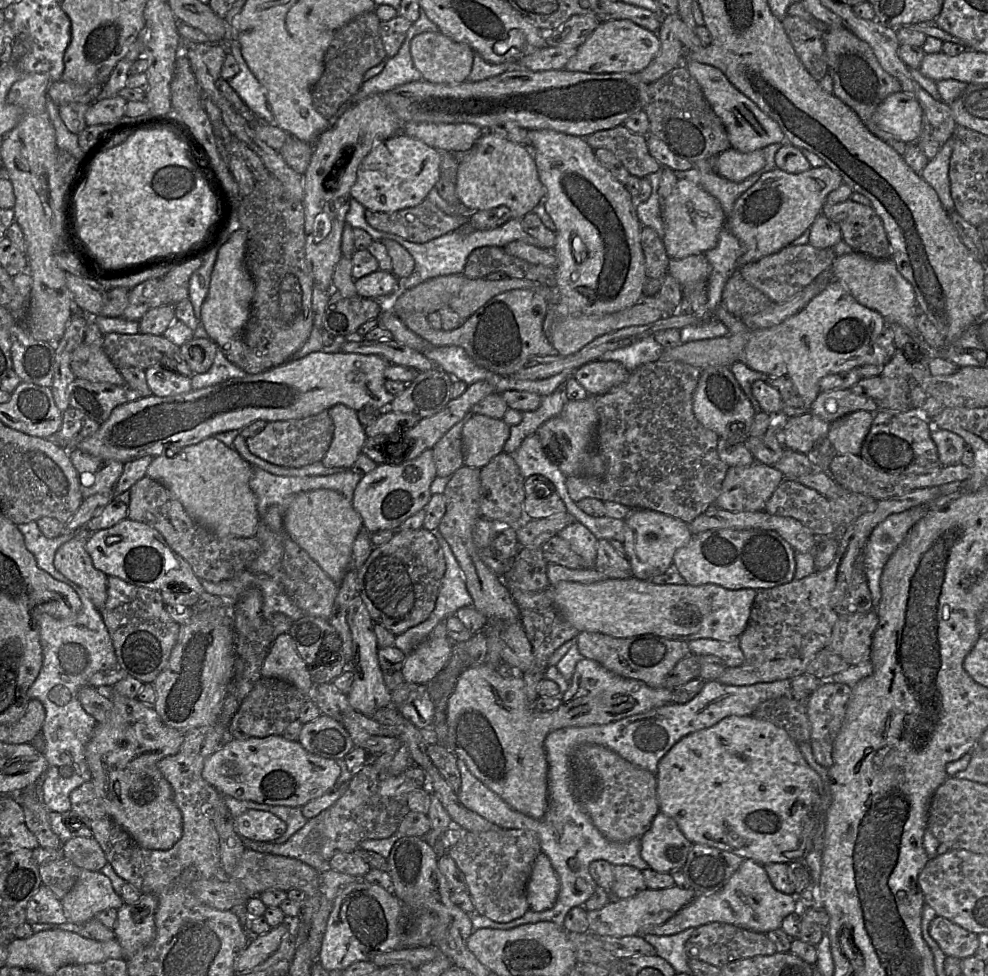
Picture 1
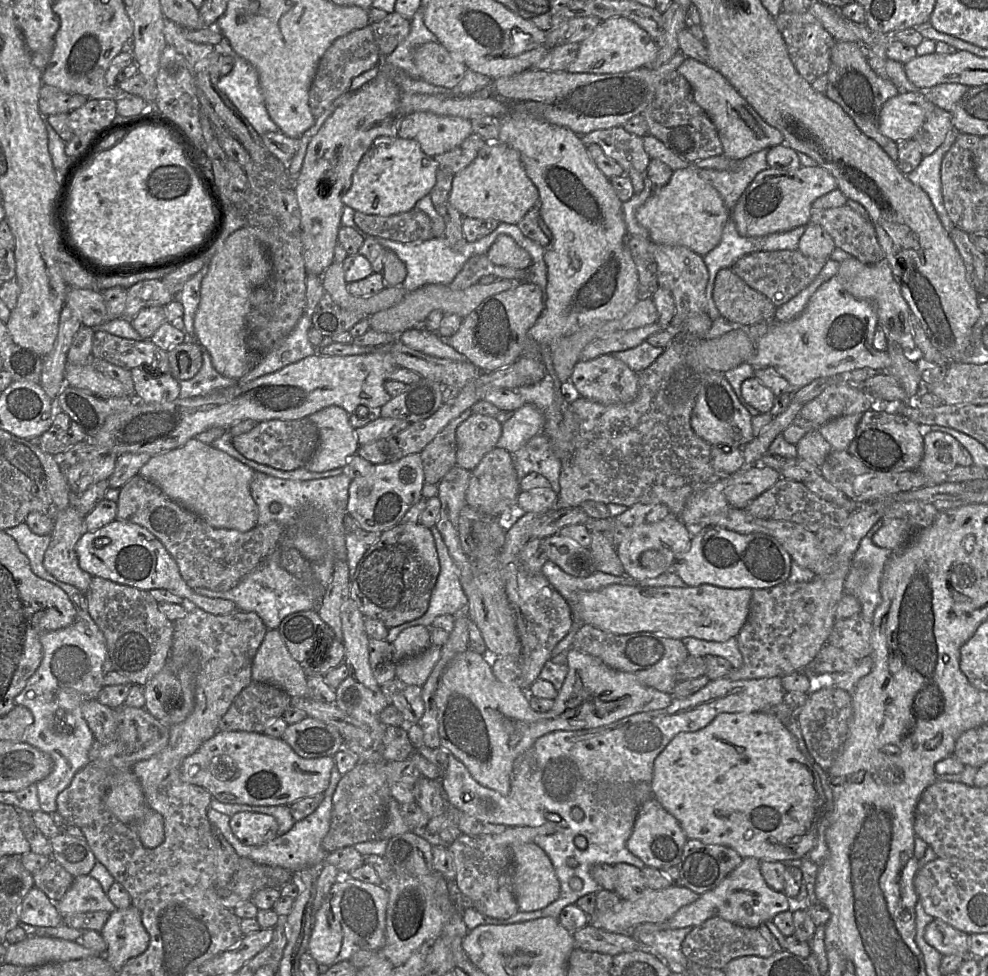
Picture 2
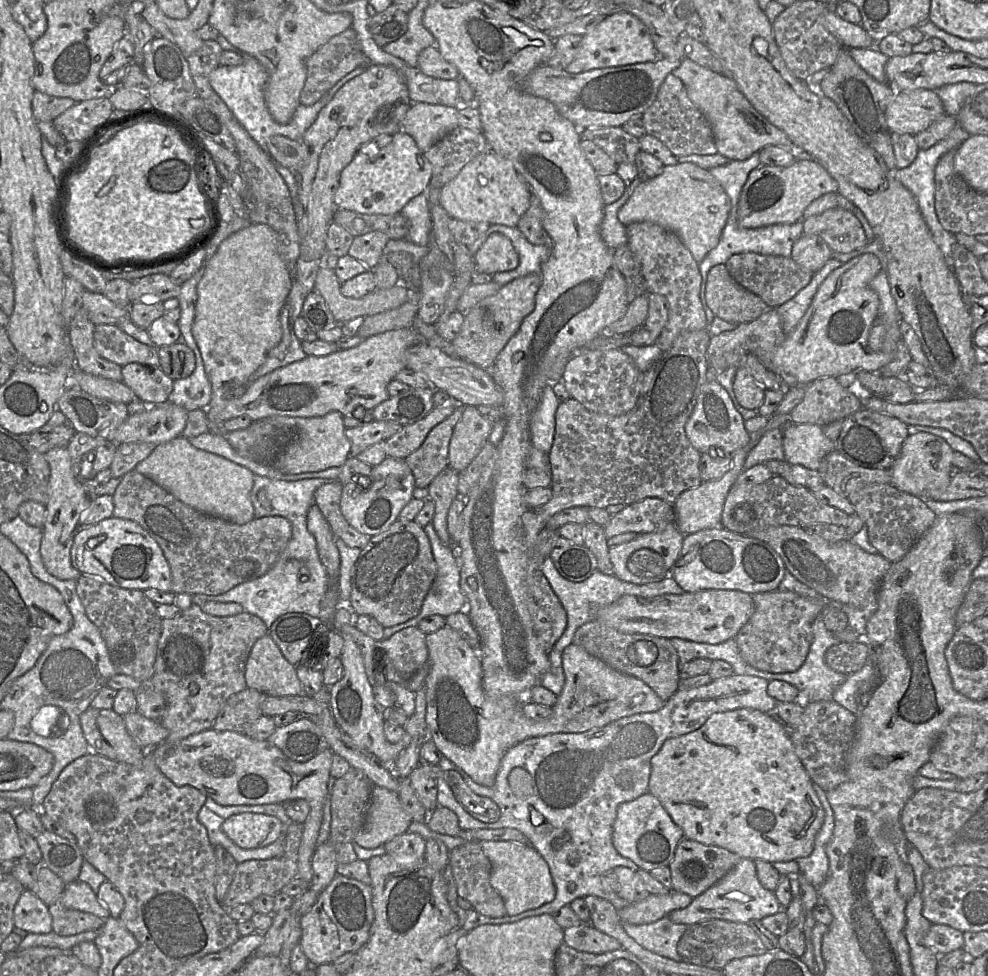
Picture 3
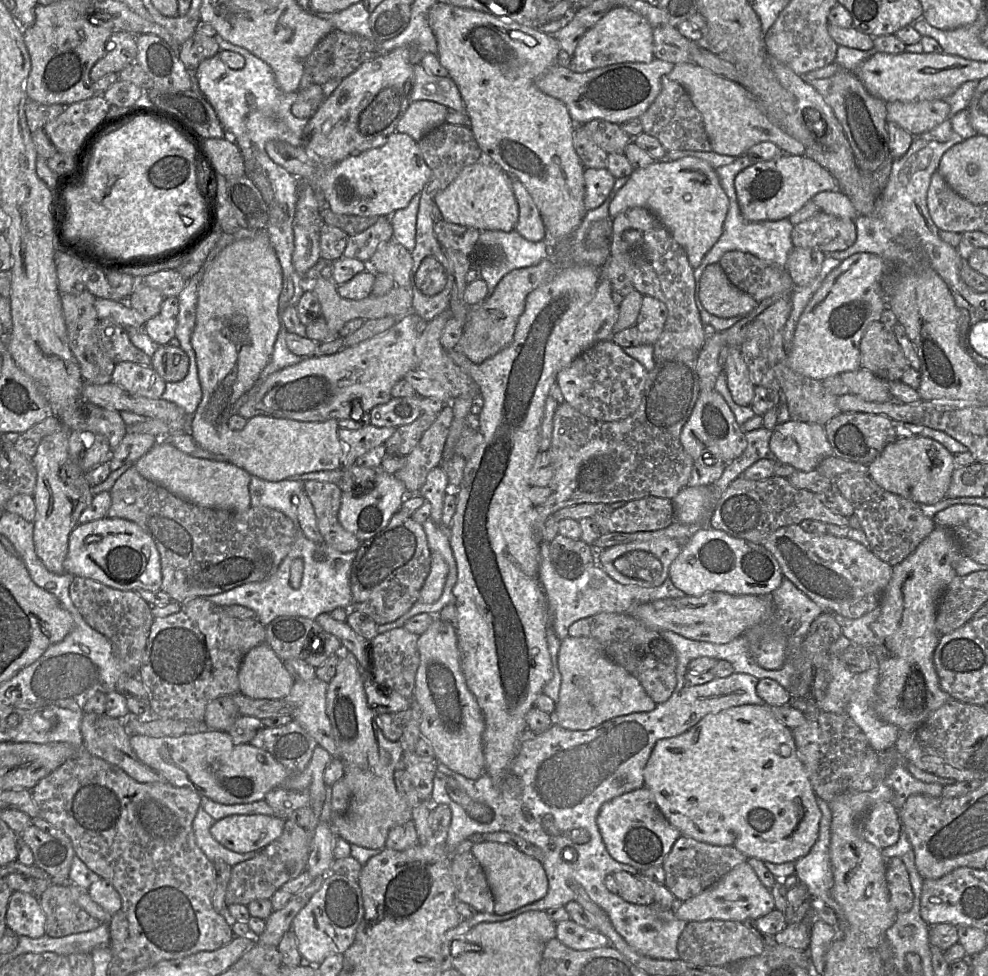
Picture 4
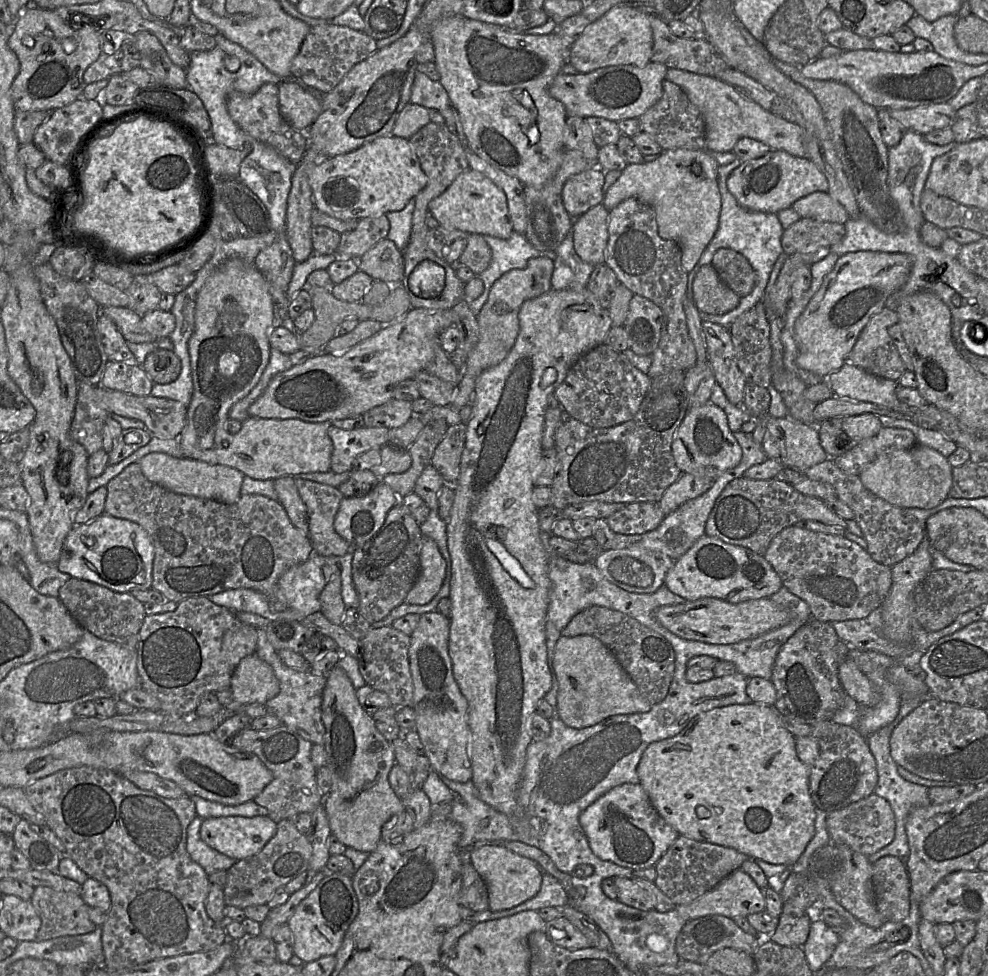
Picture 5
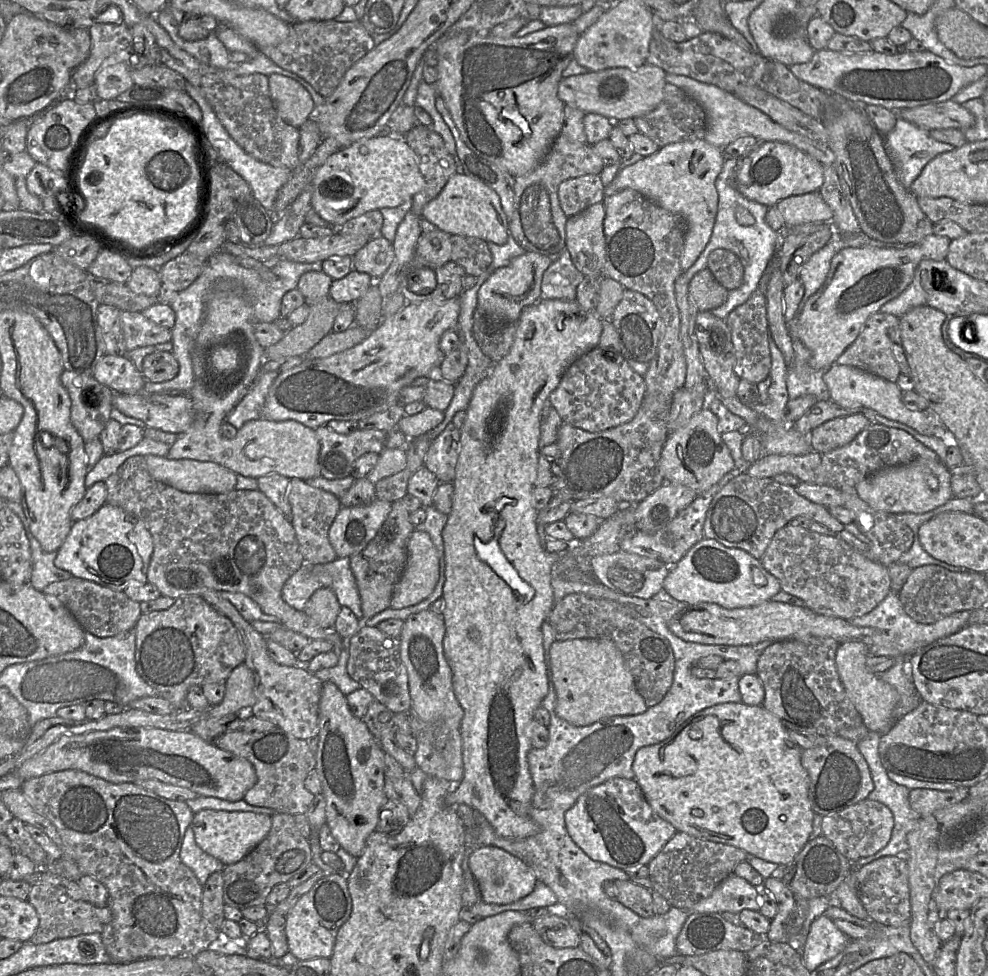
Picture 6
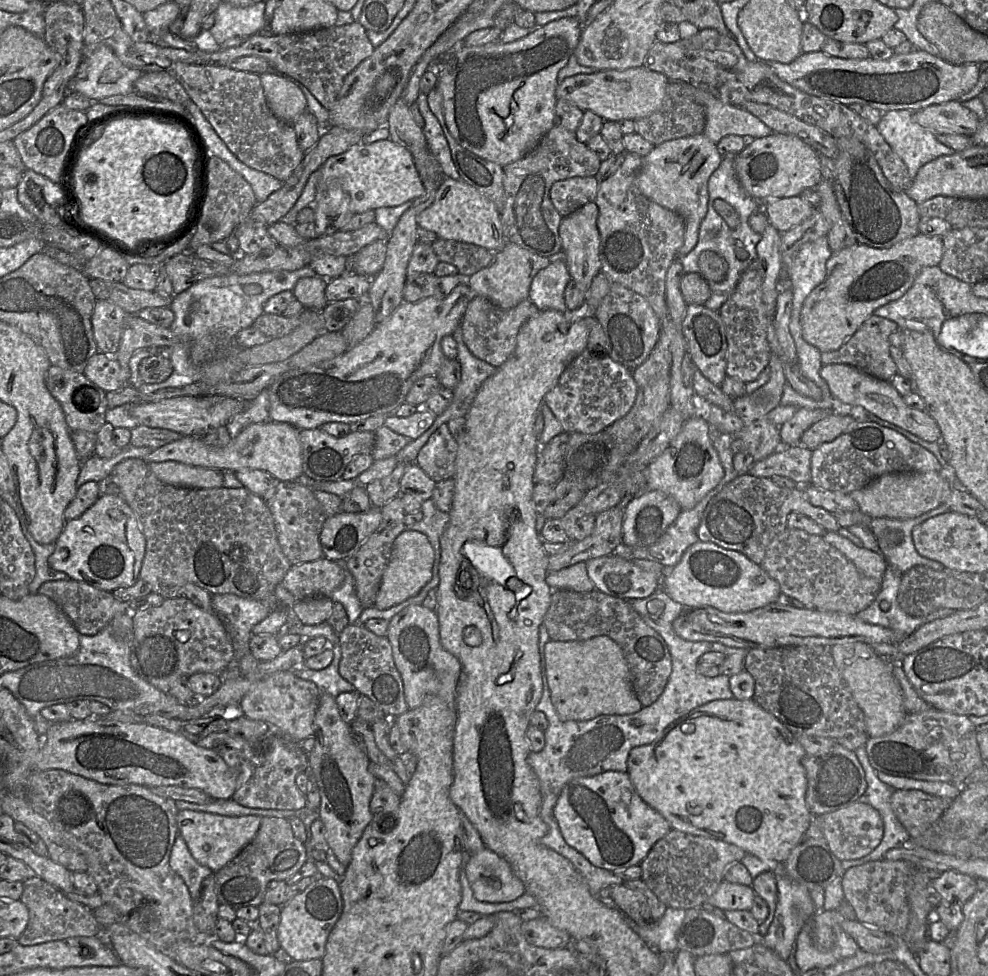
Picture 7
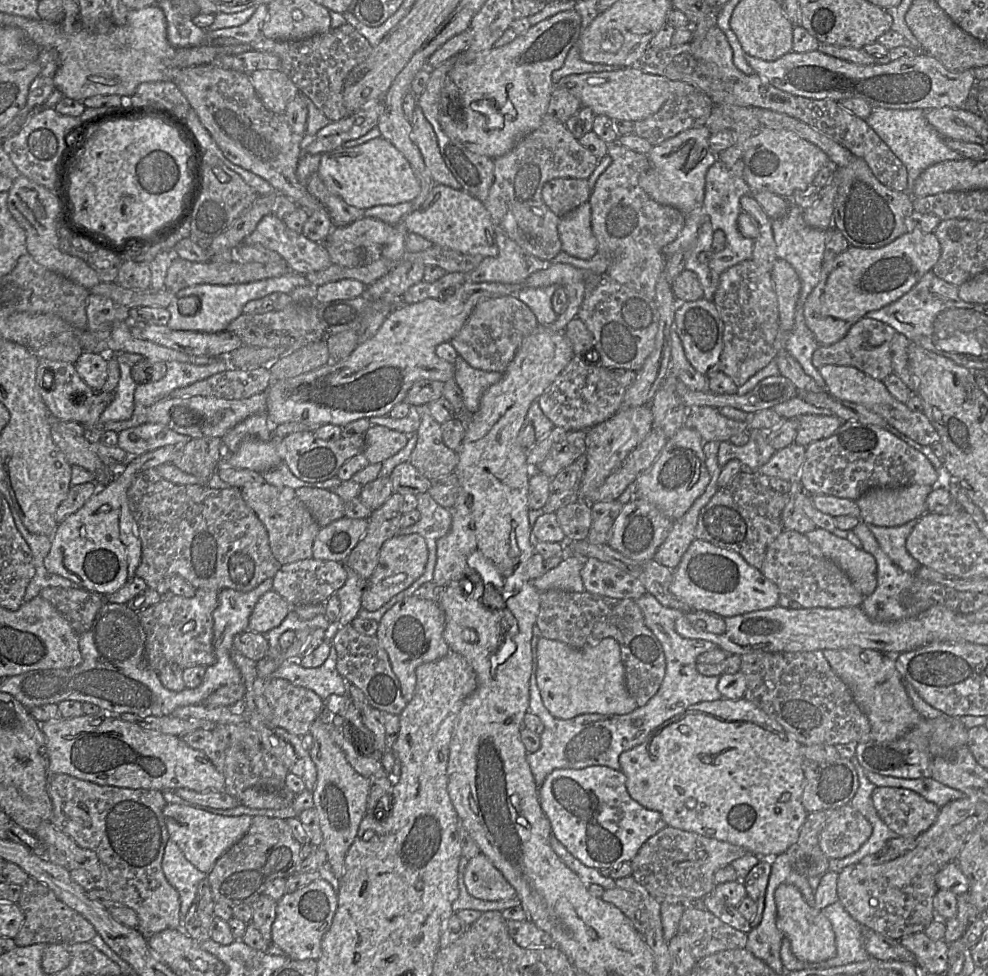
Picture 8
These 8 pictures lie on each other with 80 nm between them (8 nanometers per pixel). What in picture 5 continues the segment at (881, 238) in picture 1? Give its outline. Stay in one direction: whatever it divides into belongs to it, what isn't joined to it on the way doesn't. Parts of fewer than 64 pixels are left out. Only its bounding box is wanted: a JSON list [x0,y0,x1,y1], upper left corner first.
[781,218,844,255]

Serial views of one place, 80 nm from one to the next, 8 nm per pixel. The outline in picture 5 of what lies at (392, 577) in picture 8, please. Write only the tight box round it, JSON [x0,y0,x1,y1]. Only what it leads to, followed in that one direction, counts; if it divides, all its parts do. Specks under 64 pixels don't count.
[404,538,446,605]

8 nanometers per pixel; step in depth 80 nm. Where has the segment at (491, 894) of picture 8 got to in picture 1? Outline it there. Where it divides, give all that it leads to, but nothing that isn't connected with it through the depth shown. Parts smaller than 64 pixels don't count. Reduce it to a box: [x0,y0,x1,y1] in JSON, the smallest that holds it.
[526,851,560,910]

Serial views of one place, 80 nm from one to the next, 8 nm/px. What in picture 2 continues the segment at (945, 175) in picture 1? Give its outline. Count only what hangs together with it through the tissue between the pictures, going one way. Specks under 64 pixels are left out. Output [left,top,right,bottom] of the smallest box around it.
[906,128,959,234]

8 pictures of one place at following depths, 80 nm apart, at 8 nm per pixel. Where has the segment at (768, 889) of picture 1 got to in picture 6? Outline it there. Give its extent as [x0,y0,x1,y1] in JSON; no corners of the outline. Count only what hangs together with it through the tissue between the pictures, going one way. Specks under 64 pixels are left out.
[682,874,760,914]

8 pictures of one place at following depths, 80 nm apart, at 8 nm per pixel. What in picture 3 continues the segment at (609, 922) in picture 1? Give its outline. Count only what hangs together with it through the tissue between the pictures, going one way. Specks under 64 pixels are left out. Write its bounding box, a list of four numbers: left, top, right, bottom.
[617,891,693,924]

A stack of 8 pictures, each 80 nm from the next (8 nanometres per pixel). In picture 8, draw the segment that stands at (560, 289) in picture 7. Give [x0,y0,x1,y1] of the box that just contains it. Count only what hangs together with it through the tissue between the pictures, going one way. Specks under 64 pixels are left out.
[517,285,559,326]

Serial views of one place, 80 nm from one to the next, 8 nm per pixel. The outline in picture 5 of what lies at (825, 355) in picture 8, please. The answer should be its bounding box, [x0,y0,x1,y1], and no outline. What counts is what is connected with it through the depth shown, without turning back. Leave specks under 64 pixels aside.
[845,308,906,382]

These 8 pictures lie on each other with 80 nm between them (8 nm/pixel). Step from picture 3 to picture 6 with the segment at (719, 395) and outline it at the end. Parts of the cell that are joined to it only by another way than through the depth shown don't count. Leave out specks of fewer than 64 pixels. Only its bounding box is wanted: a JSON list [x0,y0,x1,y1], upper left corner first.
[660,407,734,495]

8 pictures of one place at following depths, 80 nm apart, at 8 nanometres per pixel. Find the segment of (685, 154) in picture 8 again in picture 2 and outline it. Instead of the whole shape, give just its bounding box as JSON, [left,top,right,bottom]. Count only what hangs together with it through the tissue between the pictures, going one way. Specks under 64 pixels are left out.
[636,154,737,256]

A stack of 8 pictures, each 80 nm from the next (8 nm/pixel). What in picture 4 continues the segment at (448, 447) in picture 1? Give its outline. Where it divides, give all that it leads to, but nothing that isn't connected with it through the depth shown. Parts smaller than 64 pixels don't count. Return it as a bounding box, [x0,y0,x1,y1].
[393,405,453,492]

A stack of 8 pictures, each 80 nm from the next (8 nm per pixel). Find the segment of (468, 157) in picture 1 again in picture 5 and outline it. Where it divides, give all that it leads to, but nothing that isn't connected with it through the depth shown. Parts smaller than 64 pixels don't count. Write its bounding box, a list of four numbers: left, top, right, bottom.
[428,168,514,239]

